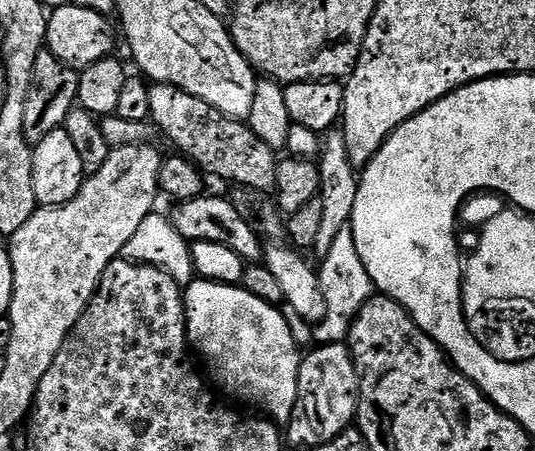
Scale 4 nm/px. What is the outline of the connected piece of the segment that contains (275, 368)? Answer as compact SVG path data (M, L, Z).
M195 279L185 286L186 335L191 346L202 352L214 381L226 393L247 401L250 405L259 405L261 412L275 423L289 422L298 398L298 372L302 366L302 357L298 345L294 342L294 333L286 322L287 314L282 309L270 305L258 298L246 288L238 285L217 285L214 281Z

